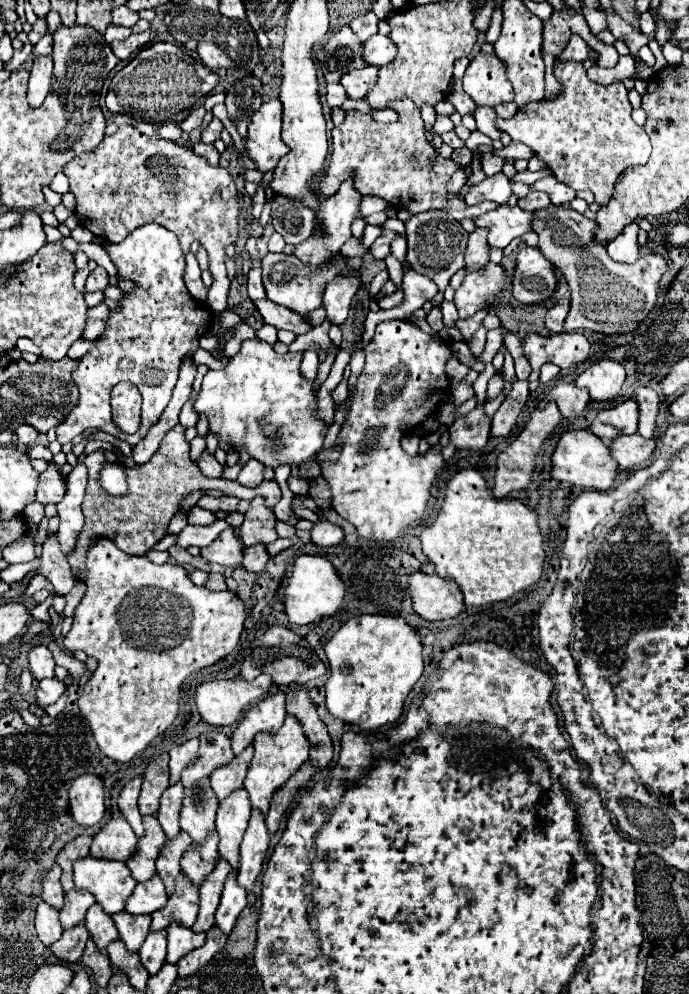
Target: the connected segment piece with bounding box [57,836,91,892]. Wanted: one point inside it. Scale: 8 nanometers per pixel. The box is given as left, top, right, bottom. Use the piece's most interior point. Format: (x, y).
(79, 848)

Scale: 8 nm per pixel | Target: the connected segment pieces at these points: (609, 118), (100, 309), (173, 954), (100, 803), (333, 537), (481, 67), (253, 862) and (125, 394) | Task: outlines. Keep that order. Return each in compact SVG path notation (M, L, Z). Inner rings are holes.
M555 60L555 76L563 84L561 96L557 96L555 100L541 100L535 104L527 104L519 108L519 112L509 120L497 118L497 126L499 130L507 132L513 140L527 144L535 152L535 156L541 158L551 168L551 172L559 182L571 186L573 190L591 190L595 194L595 202L603 206L609 202L613 194L615 180L627 166L647 164L651 154L649 136L645 134L643 126L637 126L631 120L631 104L627 100L627 88L623 86L621 80L609 86L601 86L587 78L587 70L583 68L581 62L573 60L565 64Z
M101 300L95 308L91 308L89 310L89 320L87 320L87 328L85 328L85 332L83 332L83 338L87 338L87 340L95 340L95 336L101 332L101 330L105 330L105 324L107 324L107 318L109 318L109 314L111 314L111 310L109 310L109 306Z
M171 924L167 928L167 962L177 964L181 956L193 952L195 948L205 944L205 934L197 934L191 928L183 928L179 924Z
M95 774L79 776L69 788L71 816L81 826L97 826L105 816L105 786Z
M321 520L311 530L311 536L313 536L313 544L317 546L335 546L343 540L343 530L327 520Z
M477 54L465 70L463 90L477 106L499 106L515 100L505 66L495 54Z
M253 810L249 826L241 842L241 868L237 872L237 884L245 890L251 890L257 876L263 870L263 860L269 848L269 834L265 828L265 816Z
M121 382L111 390L113 422L127 434L135 434L141 426L141 394L129 384Z

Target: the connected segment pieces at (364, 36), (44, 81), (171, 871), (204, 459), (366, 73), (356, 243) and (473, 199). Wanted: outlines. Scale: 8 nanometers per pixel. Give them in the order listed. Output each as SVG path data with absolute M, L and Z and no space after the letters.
M367 12L367 14L361 14L357 16L349 26L351 30L359 36L359 40L369 40L373 34L377 34L377 24L379 24L379 18L373 14L373 12Z
M38 56L33 61L29 77L29 90L27 90L27 102L37 108L43 104L53 76L53 59L49 56Z
M181 832L177 838L165 842L165 846L163 846L163 850L161 850L159 858L157 858L157 874L161 876L169 896L173 894L177 876L181 872L181 866L179 866L181 856L189 850L189 846L191 846L191 838L185 836L185 832Z
M203 452L203 456L197 460L197 466L207 478L221 478L223 474L223 466L215 460L215 456L209 456L207 452Z
M365 66L361 70L347 72L341 78L341 84L345 86L349 98L365 98L369 94L369 88L373 88L373 84L377 82L377 72L379 68L373 68L373 66Z
M351 236L345 244L343 244L343 248L341 248L341 252L345 254L345 256L365 256L365 252L367 252L367 248L363 246L363 242L359 240L359 238L355 238L355 236Z
M499 172L495 176L485 178L483 182L471 186L467 196L465 196L465 204L475 206L475 204L481 204L485 200L505 204L509 200L509 196L511 196L511 182L503 172Z

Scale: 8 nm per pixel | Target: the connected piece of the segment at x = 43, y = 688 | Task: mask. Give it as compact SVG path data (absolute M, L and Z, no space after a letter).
M51 678L51 680L41 680L39 682L39 688L35 692L37 696L37 706L43 710L45 706L51 706L57 702L57 698L65 692L65 684L57 678Z

